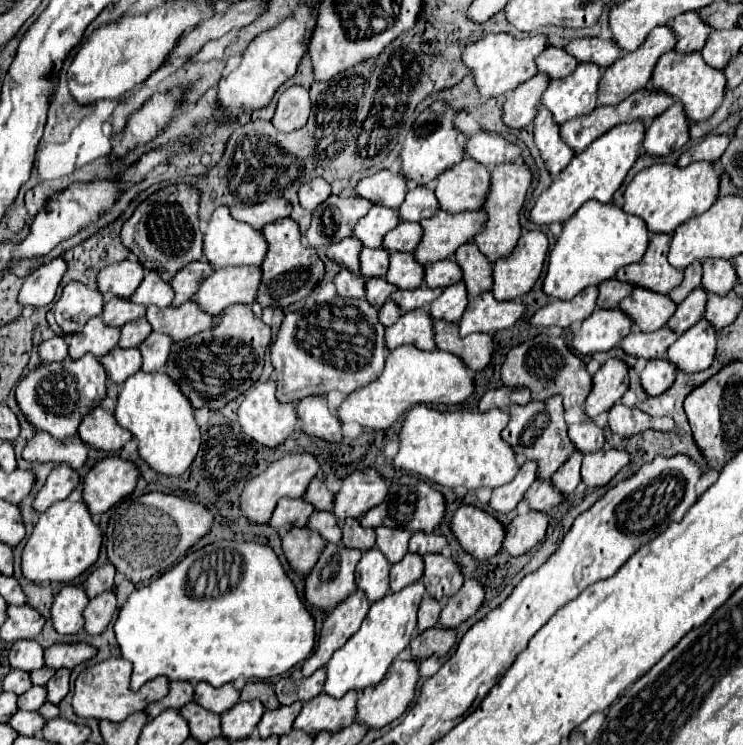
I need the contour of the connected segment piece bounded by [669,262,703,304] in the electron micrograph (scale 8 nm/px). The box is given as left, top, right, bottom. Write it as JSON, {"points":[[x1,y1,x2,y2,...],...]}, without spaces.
{"points":[[693,262,693,264,689,264,689,266,685,268,685,280,669,294,669,296,673,298,673,302,679,304,691,290,695,290,697,286,701,286,701,276,703,276,701,268,703,268,701,262]]}

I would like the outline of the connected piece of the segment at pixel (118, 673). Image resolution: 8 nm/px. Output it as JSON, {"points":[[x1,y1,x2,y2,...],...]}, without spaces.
{"points":[[109,658,85,668,75,680,75,694,73,694,73,710,81,718,97,718,97,720,111,720,121,722,127,716,145,710,149,702,161,700,169,690,169,678,157,676,141,686,137,692,131,690,131,672,133,664,125,658]]}

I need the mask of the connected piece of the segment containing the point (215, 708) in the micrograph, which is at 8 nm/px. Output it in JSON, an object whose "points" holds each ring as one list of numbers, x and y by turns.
{"points":[[197,682,193,702,201,704,203,708,207,708,211,712,223,714,225,710,229,710,233,704,239,702,239,690,235,690,233,684,215,688,209,682]]}

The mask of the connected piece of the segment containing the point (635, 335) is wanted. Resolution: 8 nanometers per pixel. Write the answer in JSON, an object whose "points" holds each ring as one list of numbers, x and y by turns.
{"points":[[665,326,665,330,657,332,641,332,637,328,631,330,631,334,619,344,627,354,633,354,637,358,665,358,667,348,677,340,677,334]]}

